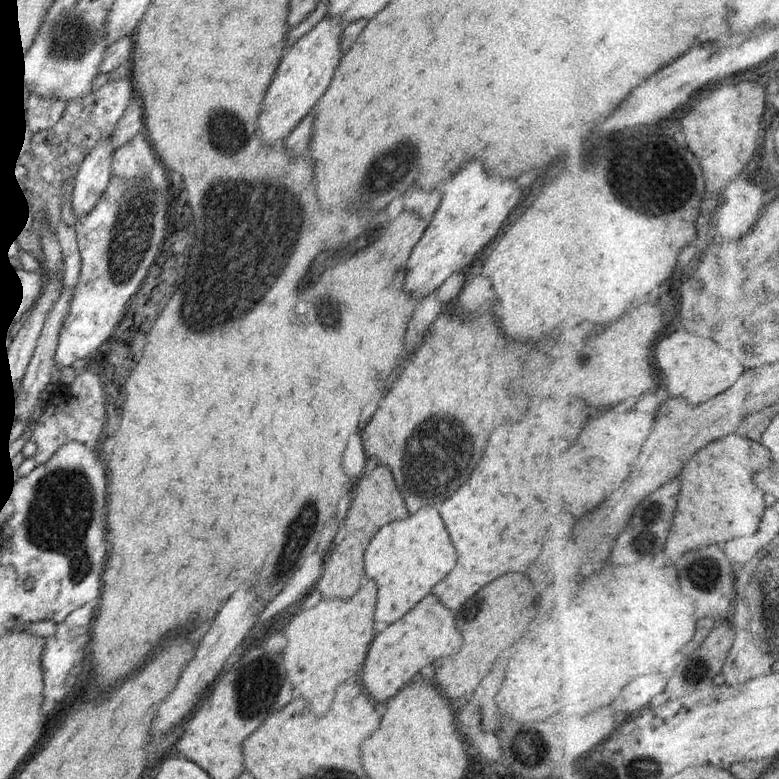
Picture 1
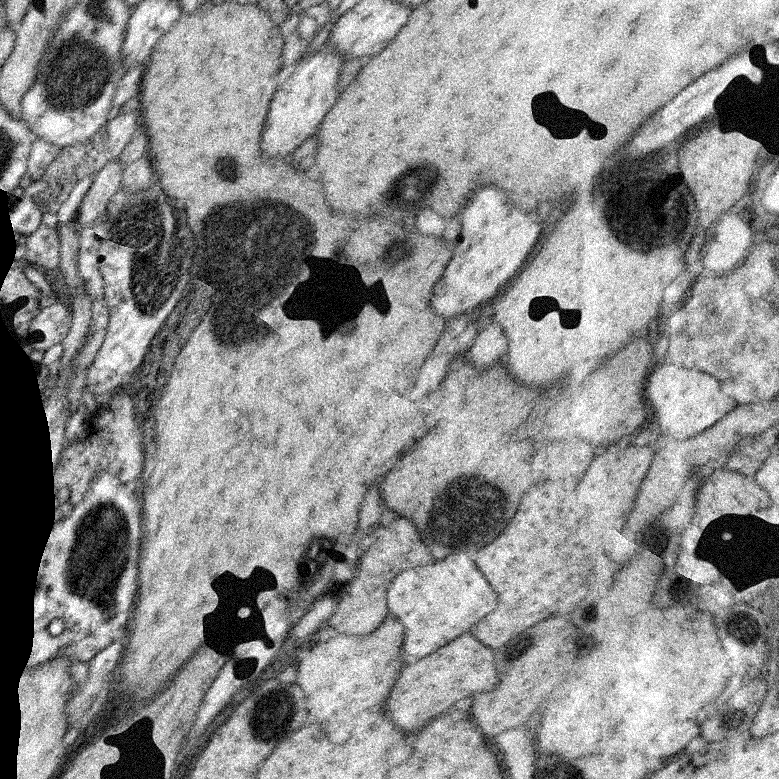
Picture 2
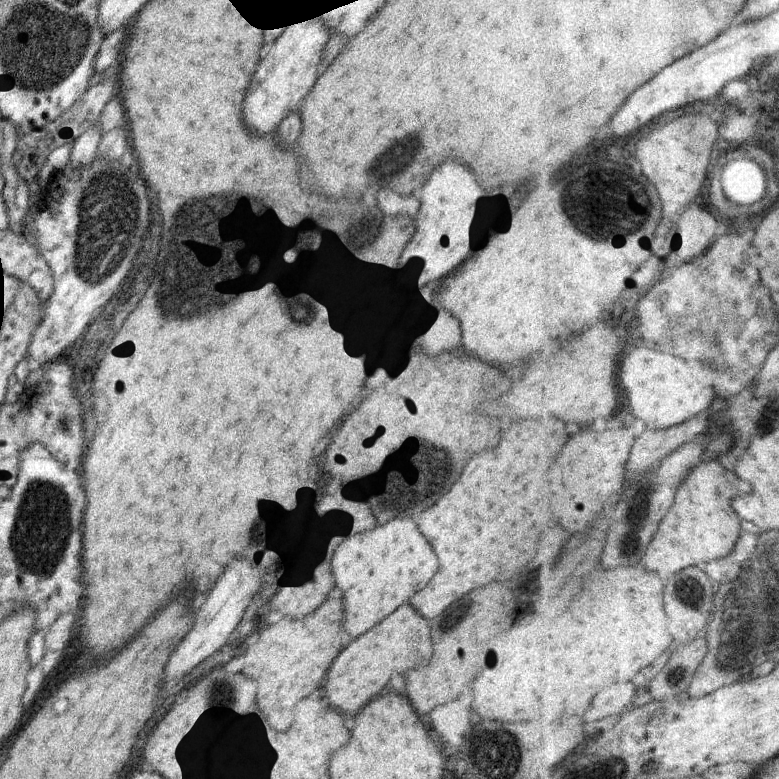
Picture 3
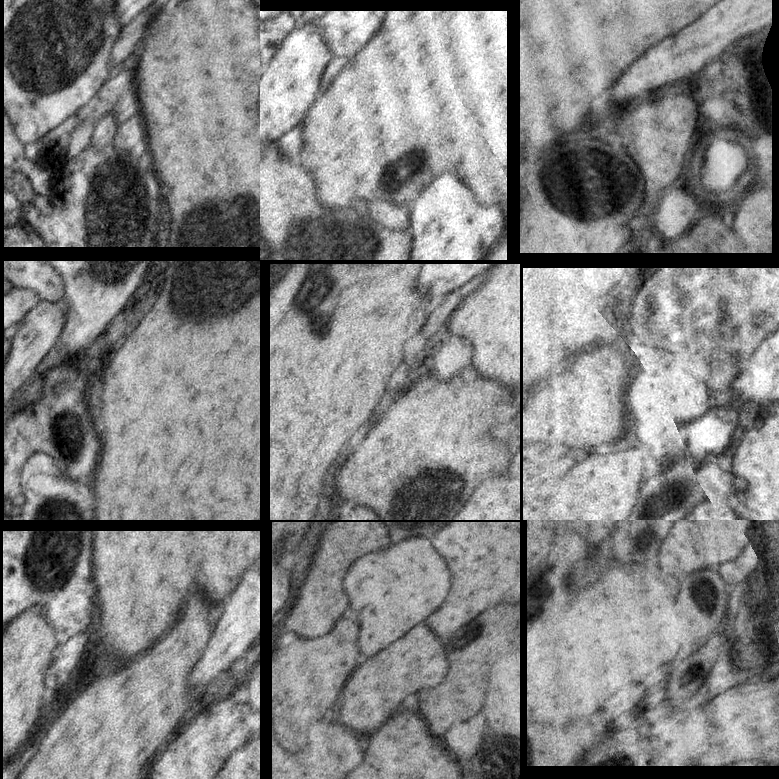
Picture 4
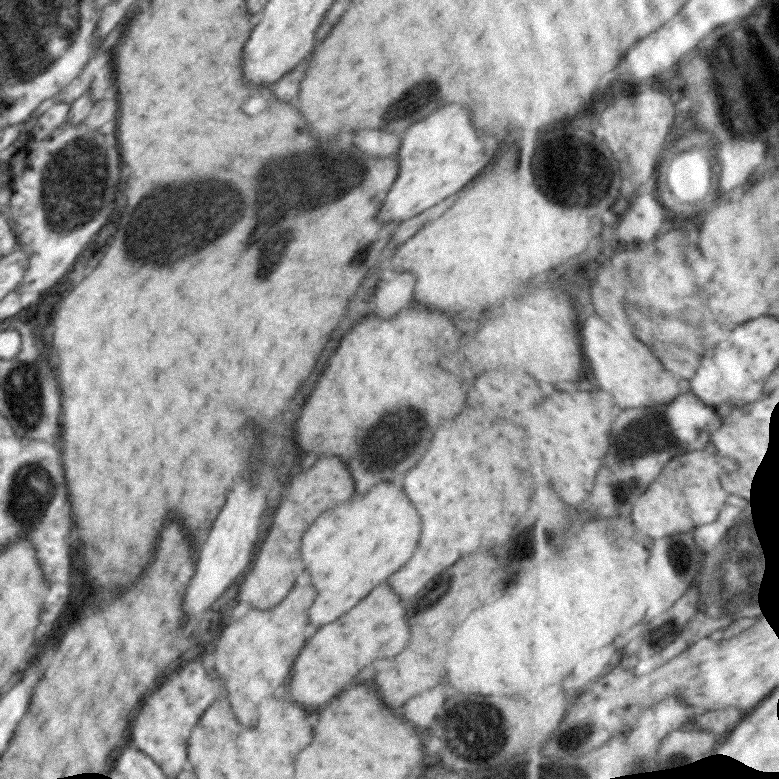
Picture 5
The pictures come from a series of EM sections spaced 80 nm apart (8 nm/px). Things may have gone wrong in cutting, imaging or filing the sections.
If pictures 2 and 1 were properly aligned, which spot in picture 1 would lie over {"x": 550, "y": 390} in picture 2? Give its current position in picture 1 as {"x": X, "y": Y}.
{"x": 538, "y": 351}

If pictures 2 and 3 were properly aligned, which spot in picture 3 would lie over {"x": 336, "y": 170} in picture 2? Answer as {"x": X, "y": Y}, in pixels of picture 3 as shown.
{"x": 307, "y": 161}

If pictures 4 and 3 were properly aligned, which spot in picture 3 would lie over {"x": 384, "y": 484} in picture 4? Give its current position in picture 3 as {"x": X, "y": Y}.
{"x": 367, "y": 466}

